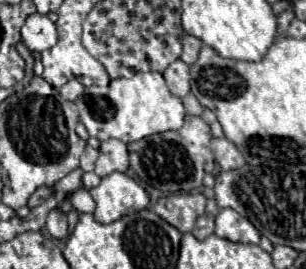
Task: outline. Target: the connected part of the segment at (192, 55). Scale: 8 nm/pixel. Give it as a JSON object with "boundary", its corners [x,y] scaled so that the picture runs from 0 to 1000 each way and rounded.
{"boundary":[[[605,134],[598,141],[598,201],[592,201],[592,223],[618,245],[631,245],[644,230],[644,208],[650,208],[650,186],[657,186],[663,156],[650,156],[650,141],[637,134]]]}

